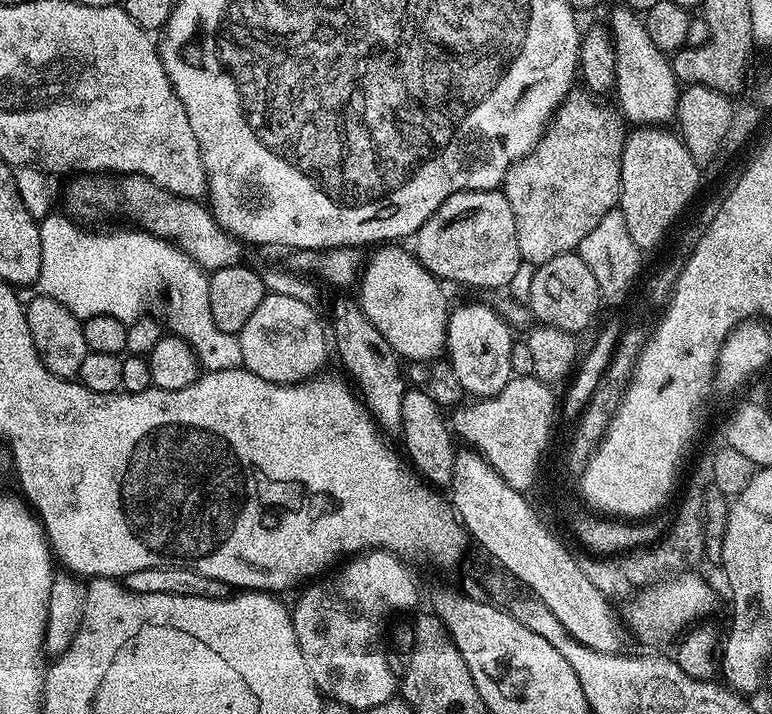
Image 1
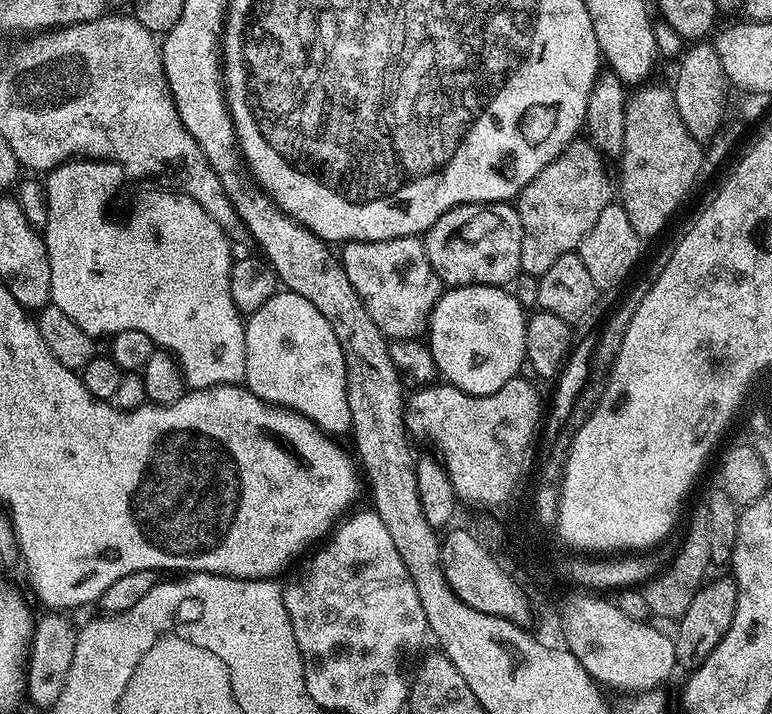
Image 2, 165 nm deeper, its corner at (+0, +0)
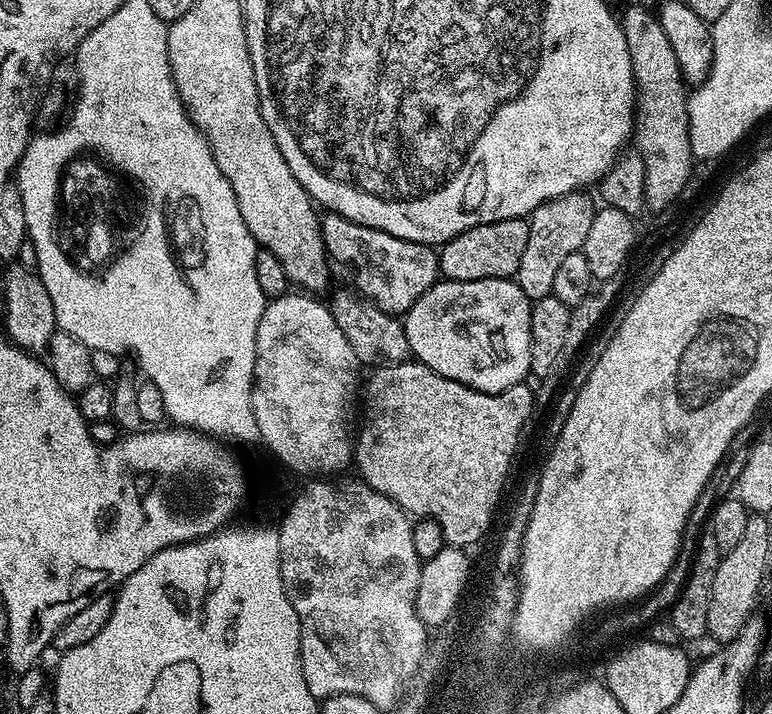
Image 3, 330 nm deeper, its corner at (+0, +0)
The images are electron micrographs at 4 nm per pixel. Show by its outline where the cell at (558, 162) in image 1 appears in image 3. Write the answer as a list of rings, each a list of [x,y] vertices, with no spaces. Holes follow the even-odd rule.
[[[584,190],[567,192],[565,196],[547,200],[545,204],[538,206],[527,217],[526,250],[522,253],[522,262],[518,262],[514,281],[532,302],[552,295],[558,265],[569,254],[574,254],[583,249],[586,234],[590,234],[590,222],[594,215],[592,200],[587,196],[588,194]]]

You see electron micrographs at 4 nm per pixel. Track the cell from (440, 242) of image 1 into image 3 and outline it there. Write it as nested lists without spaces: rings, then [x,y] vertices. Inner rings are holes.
[[[495,220],[489,224],[479,224],[454,239],[447,240],[439,249],[440,276],[445,281],[461,280],[474,282],[478,279],[509,279],[515,277],[518,262],[522,262],[522,253],[526,250],[528,221]]]

